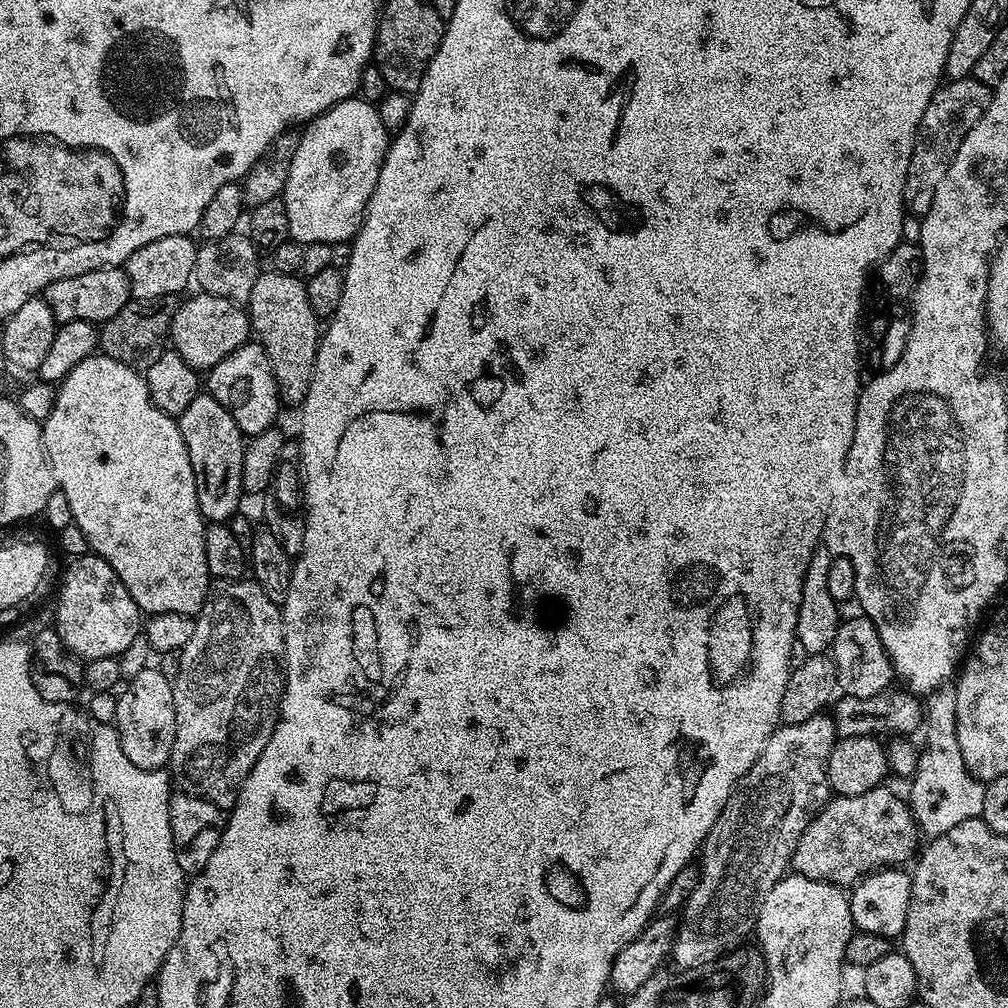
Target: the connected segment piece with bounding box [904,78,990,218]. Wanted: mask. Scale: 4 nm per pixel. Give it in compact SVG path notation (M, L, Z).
M975 78L948 80L930 98L930 106L926 106L926 114L922 114L920 130L916 133L916 145L910 158L910 170L906 174L904 203L911 215L913 212L916 218L922 218L928 213L930 202L934 202L934 192L938 190L938 182L946 178L962 138L986 111L989 99L989 85Z

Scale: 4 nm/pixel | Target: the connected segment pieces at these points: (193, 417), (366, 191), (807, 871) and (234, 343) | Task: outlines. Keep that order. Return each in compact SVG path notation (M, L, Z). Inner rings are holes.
M201 394L182 410L178 417L182 442L186 442L186 450L190 454L190 466L196 479L198 506L205 521L231 521L241 511L240 496L245 495L242 482L242 458L246 437L240 431L238 422L230 418L226 406L213 396Z
M359 98L338 102L311 121L300 132L298 150L294 154L294 162L290 162L290 174L282 197L286 218L290 222L289 237L303 245L322 242L339 246L343 240L351 241L364 221L364 211L370 202L370 194L374 194L389 143L390 133L382 126L379 107Z
M879 786L853 797L833 795L810 826L806 826L792 855L791 871L837 886L852 886L878 868L907 865L907 860L911 861L918 852L916 819L909 801L903 795L895 796L886 787Z
M197 291L195 295L174 308L168 335L171 347L190 367L207 370L222 362L222 358L234 354L234 350L249 343L250 317L247 311L233 300L218 298L201 291Z

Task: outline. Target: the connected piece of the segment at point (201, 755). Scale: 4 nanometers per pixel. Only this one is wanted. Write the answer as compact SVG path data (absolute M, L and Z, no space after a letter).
M245 578L245 580L228 580L225 584L218 585L217 588L215 585L209 591L200 611L196 613L194 623L196 625L193 626L188 641L180 648L181 669L178 670L178 676L172 686L174 710L176 711L176 733L170 761L170 776L179 791L189 792L191 796L200 796L224 810L236 803L236 796L240 792L242 782L246 774L250 774L254 762L258 762L258 754L266 750L266 742L270 742L270 734L278 719L280 699L284 693L284 613L281 605L270 602L270 598L266 598L262 586L258 586L251 578Z

